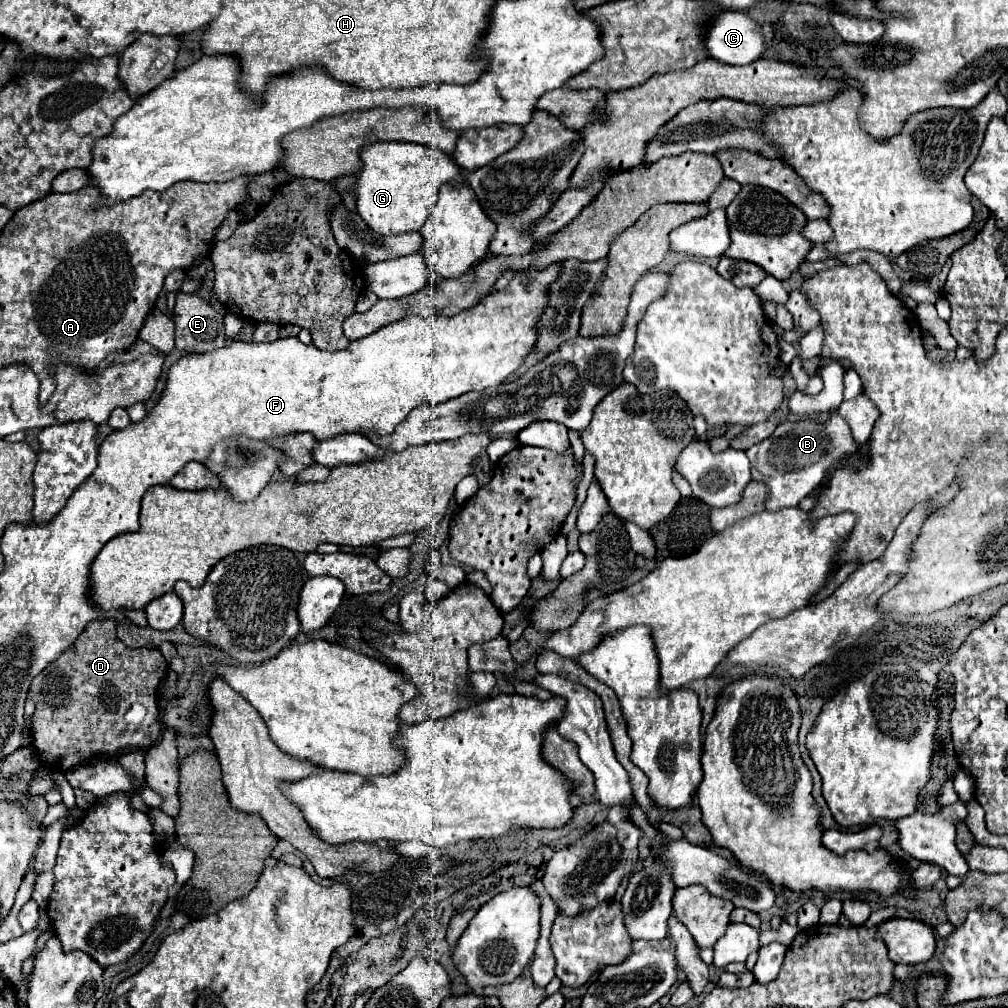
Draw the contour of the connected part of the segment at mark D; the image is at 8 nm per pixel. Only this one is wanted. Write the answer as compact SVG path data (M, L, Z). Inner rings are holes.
M107 620L107 622L89 622L87 628L77 636L77 640L61 654L57 656L31 684L29 688L29 696L33 698L35 702L35 714L33 714L33 740L35 740L35 748L41 756L41 762L47 762L47 766L55 766L57 770L61 772L67 772L69 768L73 766L79 766L81 762L85 762L89 756L93 754L113 754L113 752L119 752L119 750L129 750L129 748L149 748L151 744L155 744L159 738L161 738L161 724L157 720L157 714L159 714L158 700L158 687L161 681L167 675L168 663L163 654L157 650L157 648L127 648L121 640L117 640L115 636L115 620Z

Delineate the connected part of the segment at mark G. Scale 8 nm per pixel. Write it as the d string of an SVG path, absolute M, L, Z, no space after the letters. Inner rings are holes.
M377 142L361 152L363 170L357 174L357 212L365 224L381 236L421 230L431 218L439 188L443 184L459 186L461 168L441 148L413 142Z

